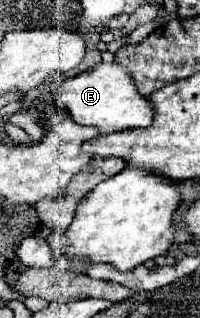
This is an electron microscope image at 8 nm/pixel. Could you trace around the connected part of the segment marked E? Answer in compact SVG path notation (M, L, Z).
M98 63L96 67L66 79L62 83L62 93L58 95L54 85L54 97L64 103L76 123L98 127L100 133L112 133L120 129L136 129L148 127L152 123L152 103L148 97L140 95L136 83L124 65L118 63Z

